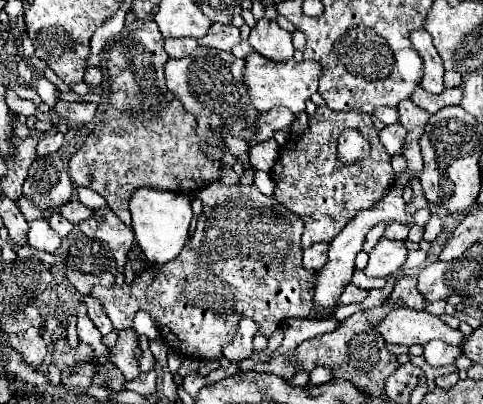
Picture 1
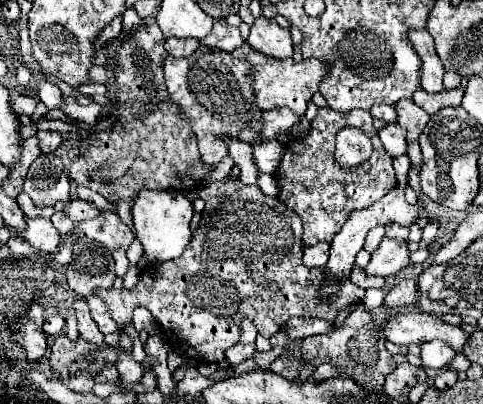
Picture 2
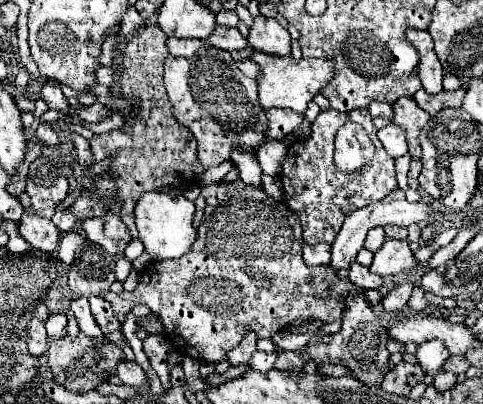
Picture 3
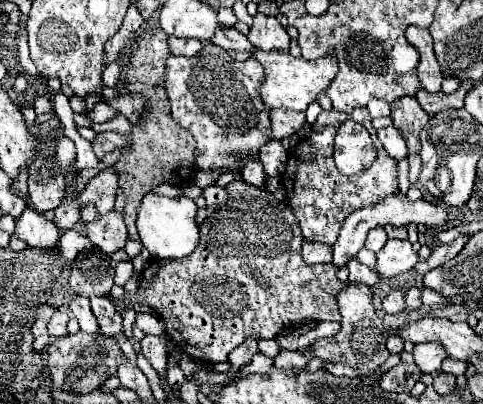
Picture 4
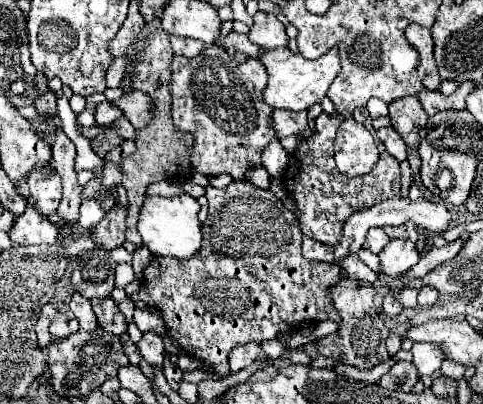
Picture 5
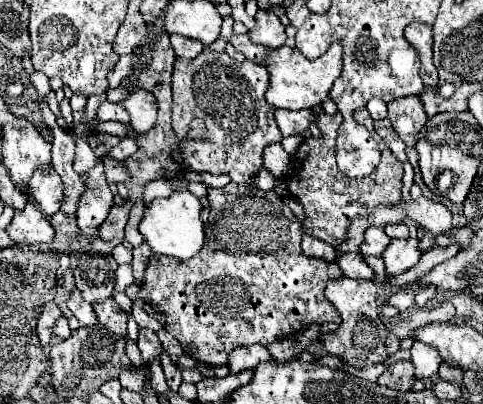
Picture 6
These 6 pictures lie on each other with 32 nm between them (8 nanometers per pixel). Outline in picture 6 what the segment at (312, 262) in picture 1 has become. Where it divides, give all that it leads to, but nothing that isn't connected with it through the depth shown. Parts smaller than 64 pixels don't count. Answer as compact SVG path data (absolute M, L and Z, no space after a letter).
M302 234L302 250L308 256L316 256L316 258L322 258L322 260L328 260L328 262L336 260L336 250L330 244L326 244L324 240L314 238L310 234Z

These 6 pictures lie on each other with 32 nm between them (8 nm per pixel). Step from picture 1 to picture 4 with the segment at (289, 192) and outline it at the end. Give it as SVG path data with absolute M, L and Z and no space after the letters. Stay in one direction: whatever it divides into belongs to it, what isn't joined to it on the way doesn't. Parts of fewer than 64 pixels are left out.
M356 108L348 116L350 120L362 124L374 140L376 160L370 170L356 174L356 176L344 176L338 172L334 158L332 158L332 144L334 144L338 126L346 120L346 116L344 116L344 112L332 110L332 112L320 112L320 116L316 118L316 122L312 126L312 136L298 142L298 146L290 152L286 170L282 174L286 196L292 204L292 212L296 214L296 218L300 222L304 238L308 238L312 242L330 244L330 246L334 246L334 242L340 234L342 222L354 210L372 206L388 196L398 194L398 162L388 156L388 152L379 141L367 108Z

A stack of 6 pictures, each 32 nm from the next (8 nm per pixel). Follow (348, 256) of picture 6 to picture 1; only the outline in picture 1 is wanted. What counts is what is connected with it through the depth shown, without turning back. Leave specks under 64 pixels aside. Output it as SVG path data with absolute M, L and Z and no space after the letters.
M354 270L352 284L358 286L358 288L364 288L364 290L372 290L372 288L384 288L386 280L384 278L370 278L362 270Z

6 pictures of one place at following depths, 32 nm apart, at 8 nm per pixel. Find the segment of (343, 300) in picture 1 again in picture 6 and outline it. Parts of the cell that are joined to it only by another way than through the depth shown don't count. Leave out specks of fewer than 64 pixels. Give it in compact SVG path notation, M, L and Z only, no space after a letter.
M230 182L224 188L208 188L208 200L208 242L200 254L190 260L152 254L144 270L144 286L138 292L146 304L156 306L168 316L164 328L180 342L184 354L214 368L228 364L228 354L234 348L250 344L266 346L284 338L294 338L292 334L300 332L304 324L340 324L340 314L324 298L324 288L332 276L340 276L342 272L336 262L326 262L302 252L302 224L276 192L244 188L244 184Z

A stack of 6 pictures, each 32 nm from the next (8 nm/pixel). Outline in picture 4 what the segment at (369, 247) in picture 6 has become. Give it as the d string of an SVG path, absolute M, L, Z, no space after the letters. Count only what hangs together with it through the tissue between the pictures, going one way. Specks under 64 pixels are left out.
M372 228L372 230L368 232L368 238L366 238L364 248L368 248L370 252L380 252L386 242L388 242L388 236L386 236L384 228Z

